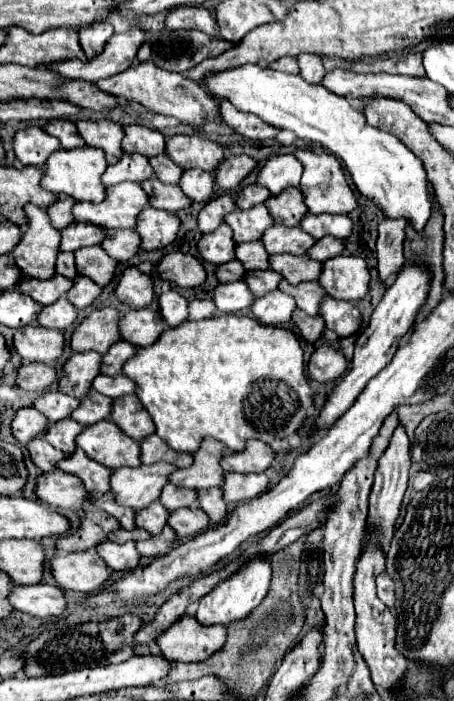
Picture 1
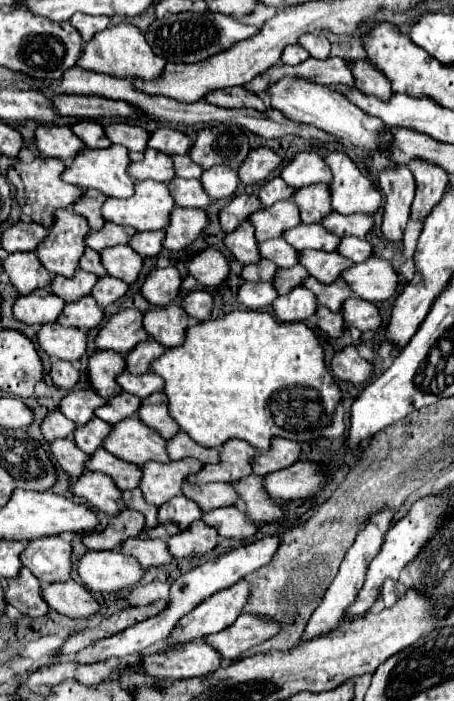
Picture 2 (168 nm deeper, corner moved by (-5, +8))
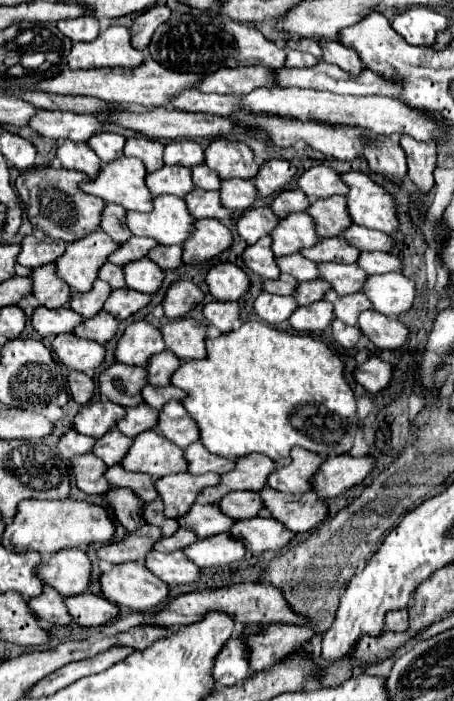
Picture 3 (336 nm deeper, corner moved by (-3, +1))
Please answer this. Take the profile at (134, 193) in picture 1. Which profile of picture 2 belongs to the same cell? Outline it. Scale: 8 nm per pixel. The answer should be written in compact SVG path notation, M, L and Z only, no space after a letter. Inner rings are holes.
M143 179L135 181L133 197L107 197L101 205L101 215L105 221L129 225L137 231L157 231L167 227L173 205L175 201L171 199L165 183Z

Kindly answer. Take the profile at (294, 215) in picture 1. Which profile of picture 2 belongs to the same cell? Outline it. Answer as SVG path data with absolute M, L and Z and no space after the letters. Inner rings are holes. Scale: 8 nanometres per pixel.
M313 183L293 191L291 201L299 207L303 223L319 223L323 215L331 213L327 183Z

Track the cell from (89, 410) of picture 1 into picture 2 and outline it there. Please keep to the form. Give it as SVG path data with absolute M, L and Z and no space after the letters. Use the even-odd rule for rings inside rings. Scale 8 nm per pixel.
M121 391L119 395L111 397L105 405L97 407L95 409L95 415L103 421L107 421L109 425L125 419L125 417L133 417L137 413L137 407L139 407L139 399L135 399L133 395Z

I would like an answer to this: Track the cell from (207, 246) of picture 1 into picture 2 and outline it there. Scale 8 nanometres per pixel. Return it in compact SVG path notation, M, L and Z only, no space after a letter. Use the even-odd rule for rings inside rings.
M243 221L235 231L227 233L223 239L227 251L239 261L239 263L257 263L261 255L257 255L257 239L253 235L253 225L249 221Z

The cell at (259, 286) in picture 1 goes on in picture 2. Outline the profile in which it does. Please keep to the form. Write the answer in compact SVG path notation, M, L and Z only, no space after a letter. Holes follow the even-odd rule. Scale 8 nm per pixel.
M293 265L291 269L277 269L275 277L273 277L273 287L279 293L285 293L285 291L291 291L293 287L301 285L303 277L307 277L307 271L301 265Z

